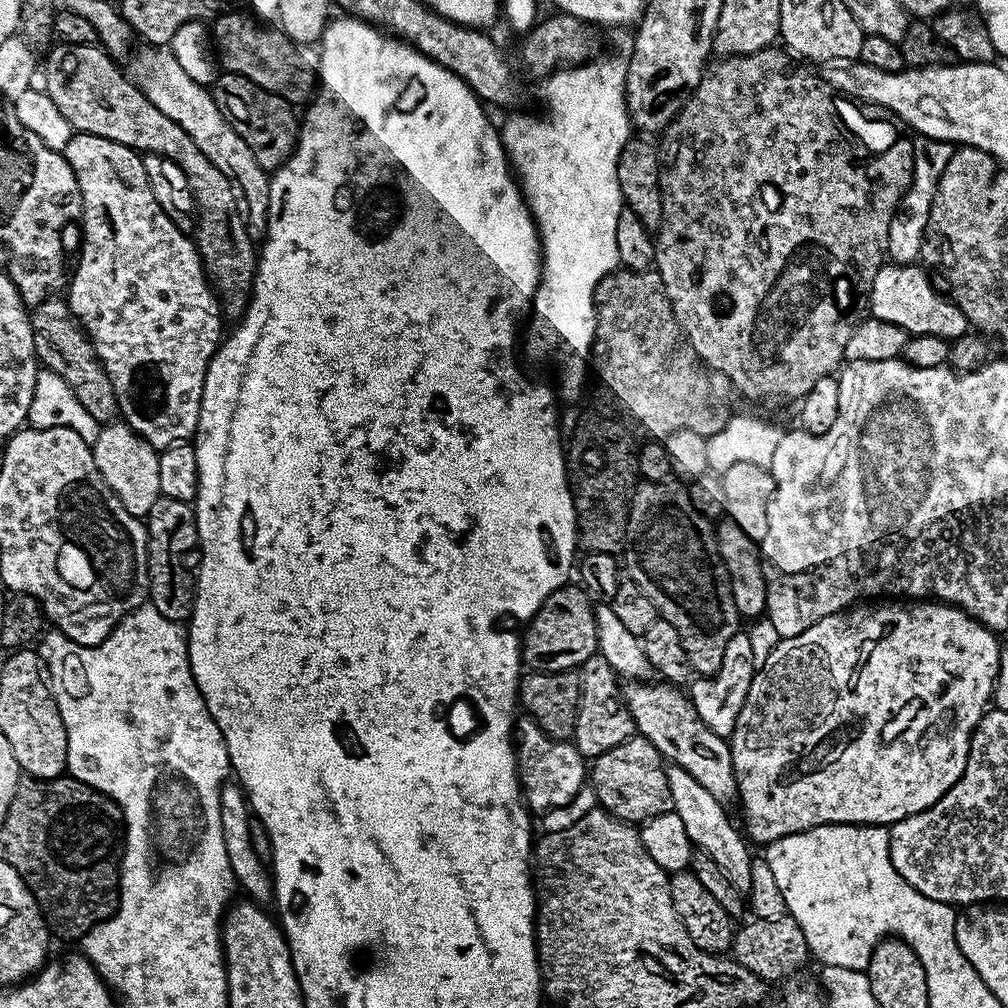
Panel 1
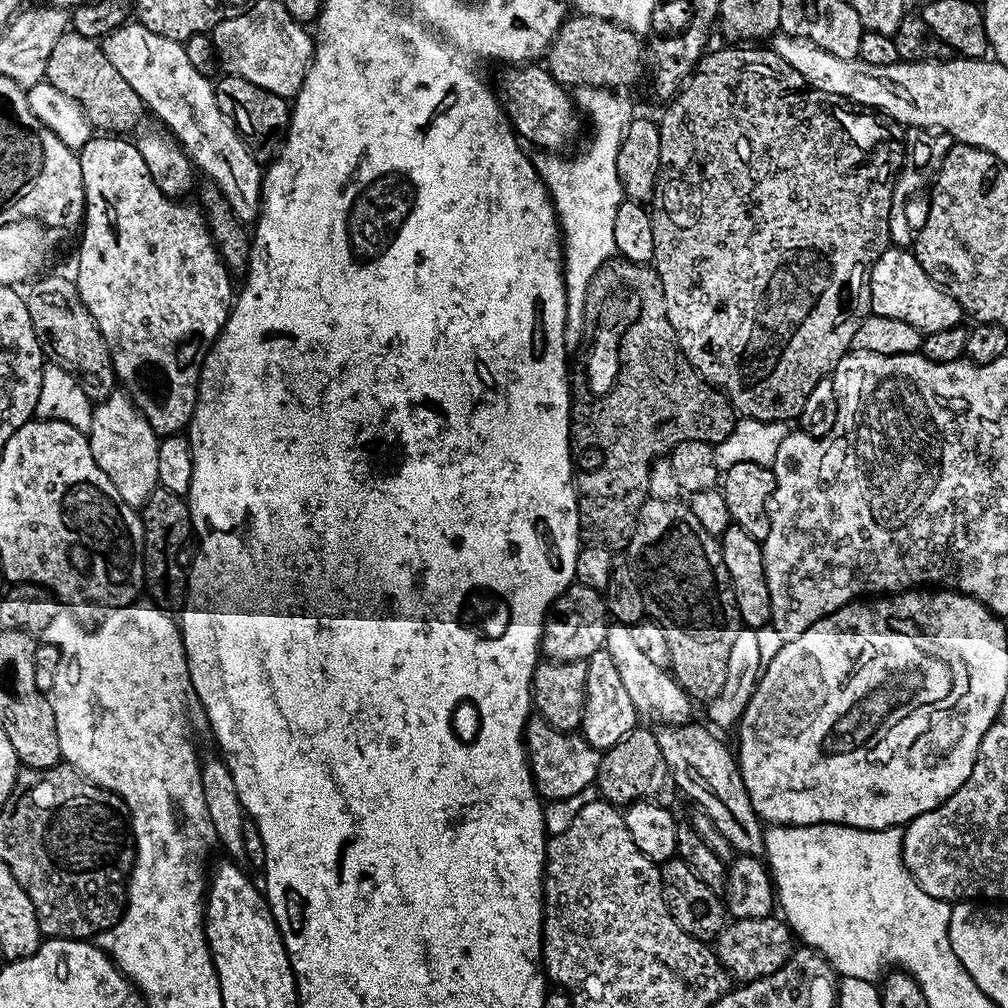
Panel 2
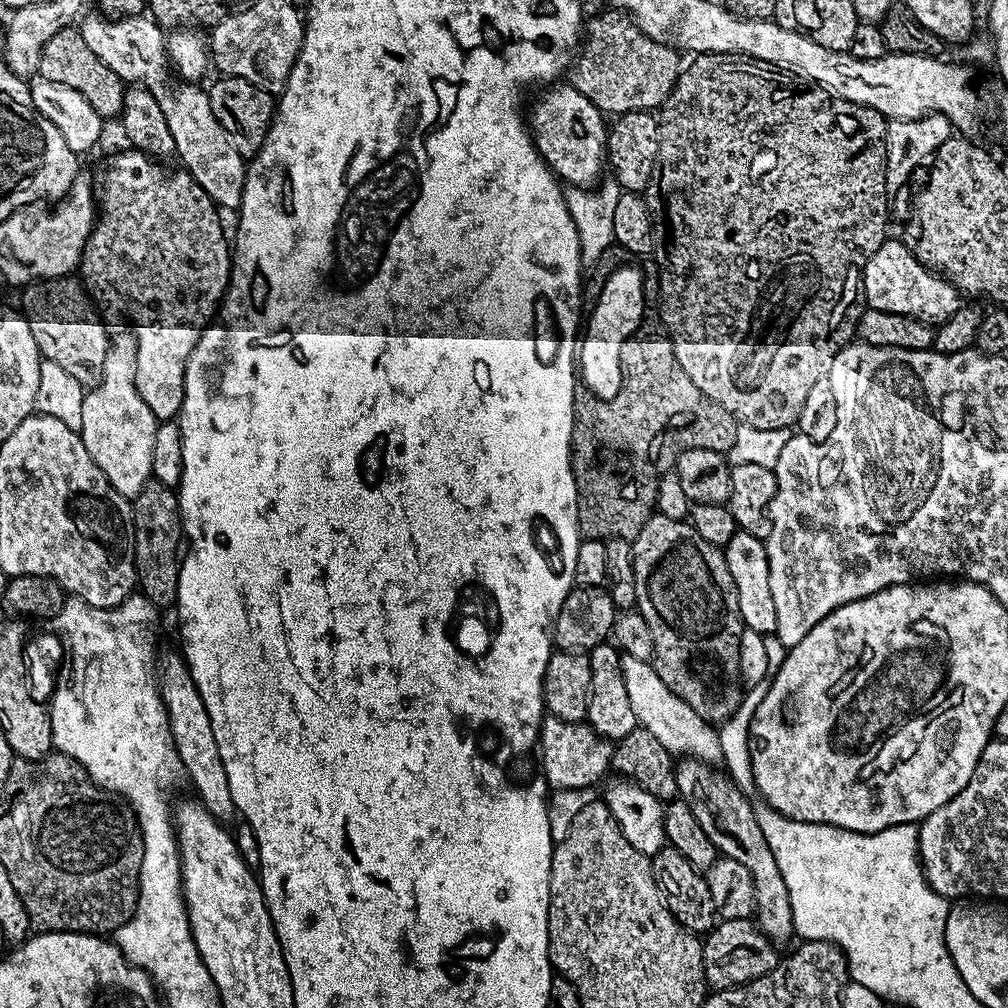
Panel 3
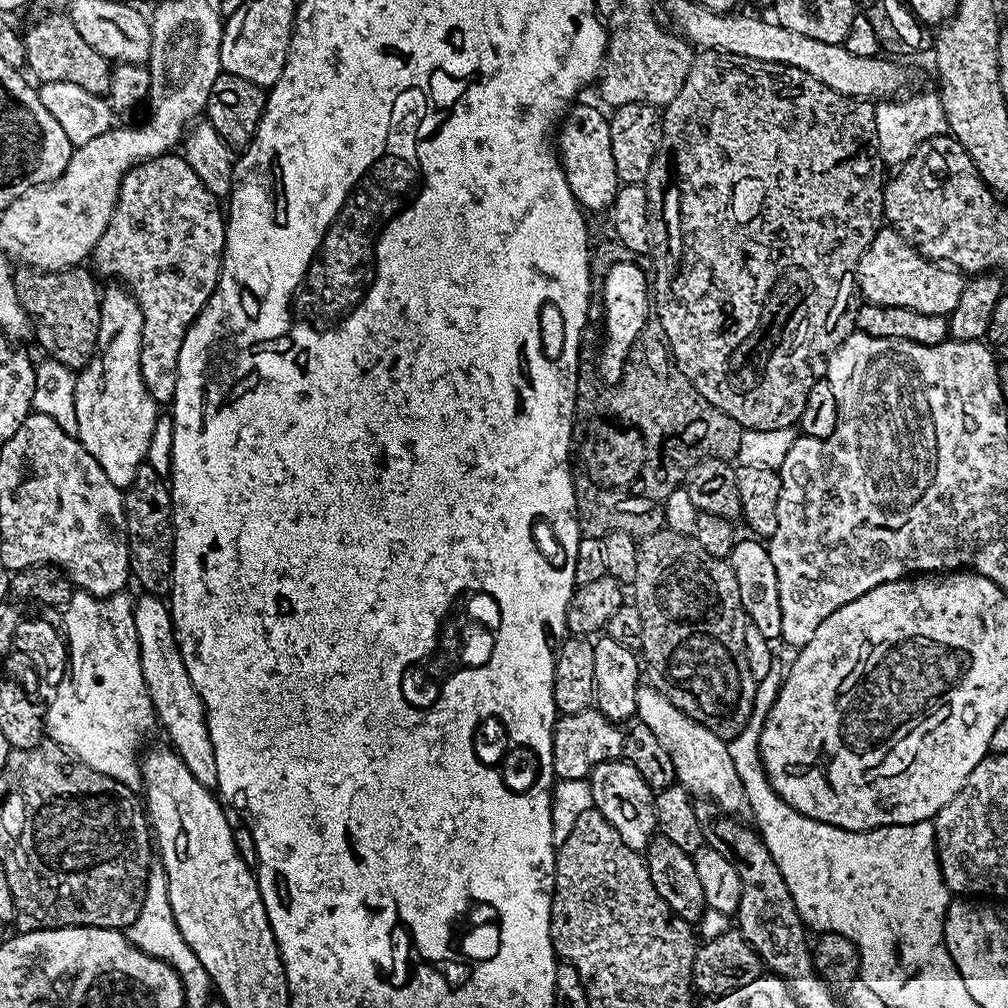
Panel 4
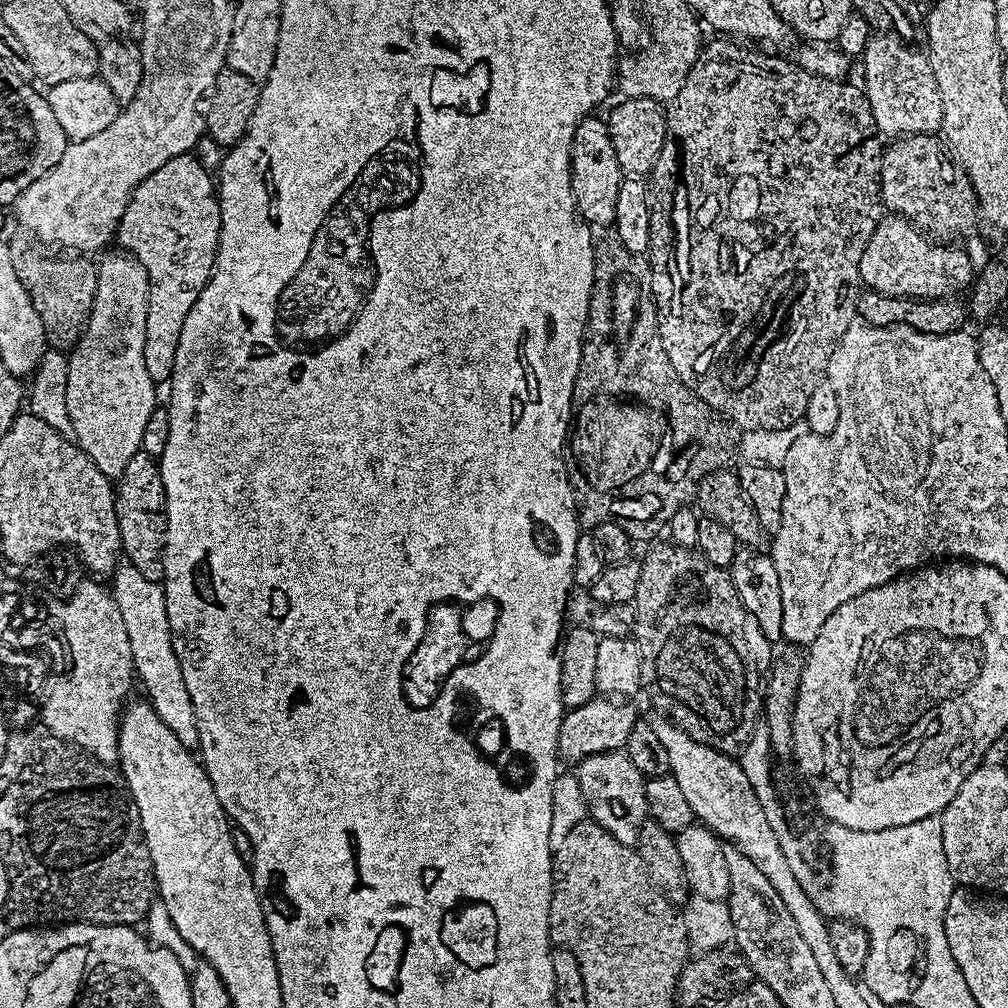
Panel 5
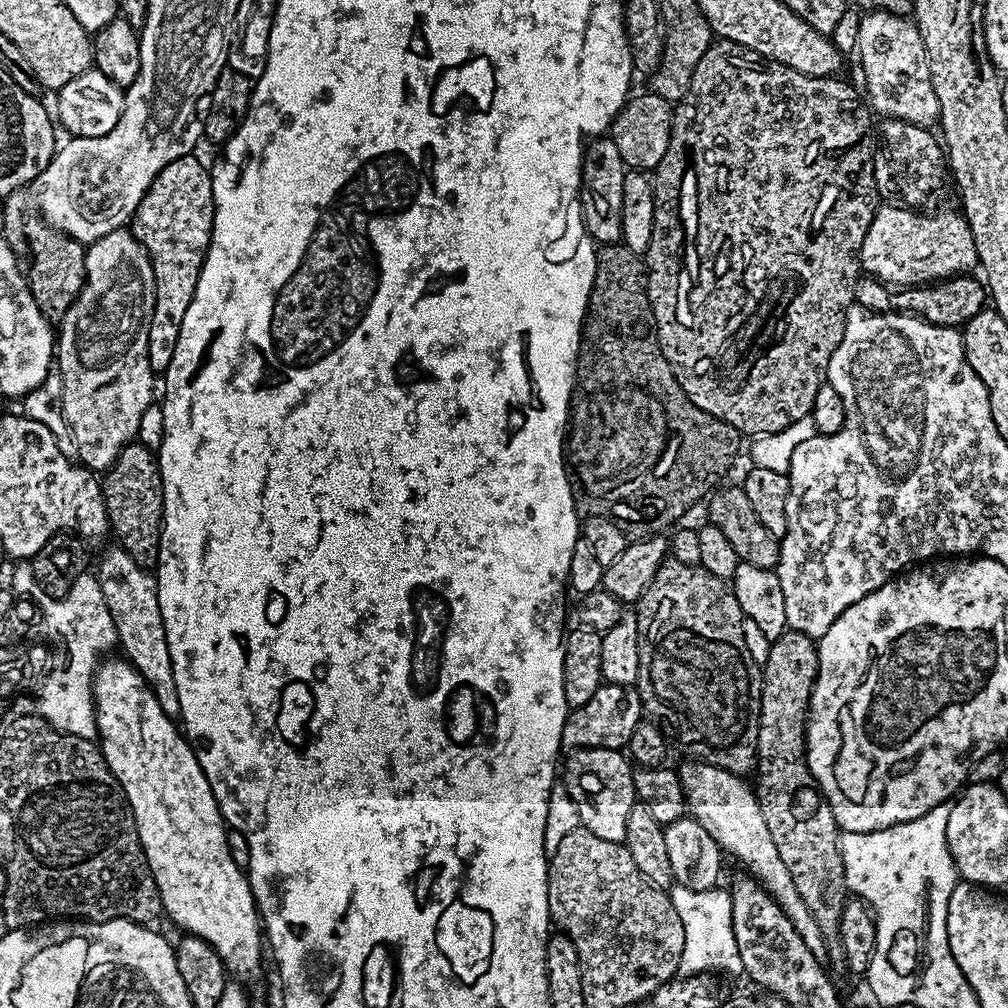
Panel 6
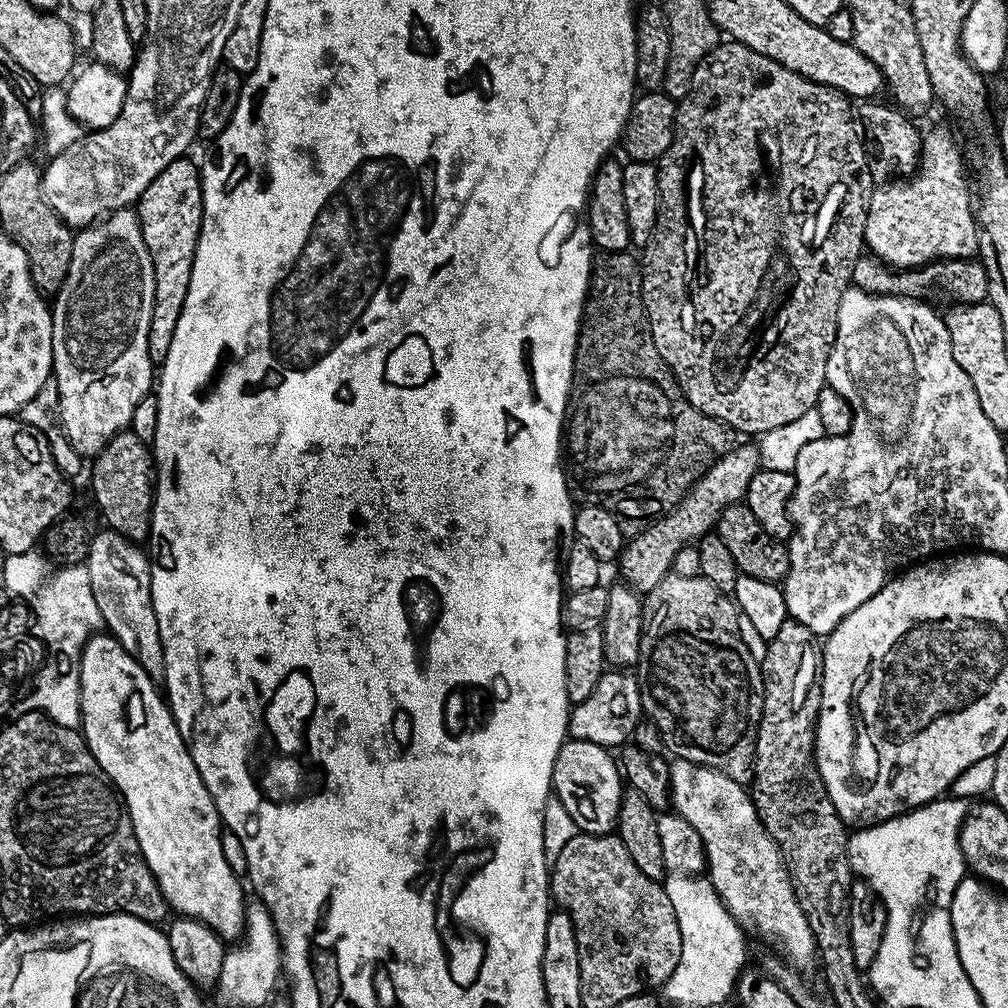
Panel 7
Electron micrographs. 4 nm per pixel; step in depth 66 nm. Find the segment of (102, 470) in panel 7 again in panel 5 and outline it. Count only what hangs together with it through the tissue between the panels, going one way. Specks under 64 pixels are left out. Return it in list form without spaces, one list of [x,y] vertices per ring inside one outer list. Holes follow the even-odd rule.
[[[141,450],[126,462],[126,470],[115,481],[116,517],[120,531],[120,547],[127,563],[139,570],[143,577],[163,581],[166,518],[166,490],[162,486],[159,463]]]

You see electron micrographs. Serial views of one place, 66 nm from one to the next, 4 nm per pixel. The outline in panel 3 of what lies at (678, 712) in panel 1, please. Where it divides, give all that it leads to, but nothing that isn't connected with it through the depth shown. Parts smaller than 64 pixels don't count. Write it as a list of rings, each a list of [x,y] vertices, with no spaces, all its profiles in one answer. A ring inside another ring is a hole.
[[[681,759],[676,765],[677,793],[692,807],[694,818],[702,822],[702,830],[706,830],[710,842],[714,842],[717,853],[734,858],[734,862],[742,862],[742,866],[750,870],[756,895],[755,923],[773,944],[783,946],[788,939],[793,939],[796,927],[794,914],[790,910],[790,894],[786,890],[786,882],[782,882],[782,870],[778,870],[778,862],[774,862],[774,854],[770,854],[770,846],[762,835],[762,826],[758,826],[749,793],[743,792],[723,771],[716,770],[702,760]]]

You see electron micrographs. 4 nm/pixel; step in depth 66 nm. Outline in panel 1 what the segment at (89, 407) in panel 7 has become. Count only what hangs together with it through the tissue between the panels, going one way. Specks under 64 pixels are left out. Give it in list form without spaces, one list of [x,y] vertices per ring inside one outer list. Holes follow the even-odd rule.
[[[108,422],[101,427],[96,443],[92,445],[94,462],[106,478],[106,486],[114,490],[114,494],[130,510],[130,514],[147,517],[150,506],[160,497],[158,486],[158,462],[160,461],[157,449],[151,448],[130,425],[123,422]]]

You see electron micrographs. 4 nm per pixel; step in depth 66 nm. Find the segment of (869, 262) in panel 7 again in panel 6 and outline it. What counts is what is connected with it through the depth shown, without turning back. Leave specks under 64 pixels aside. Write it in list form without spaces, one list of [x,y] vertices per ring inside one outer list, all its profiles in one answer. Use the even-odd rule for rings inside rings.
[[[864,274],[854,286],[854,301],[867,312],[891,312],[897,308],[907,310],[911,315],[943,328],[963,329],[975,315],[986,308],[986,288],[983,283],[975,280],[975,275],[965,274],[953,276],[946,280],[938,280],[931,286],[917,286],[897,291],[896,300],[892,297],[893,289],[881,280]]]

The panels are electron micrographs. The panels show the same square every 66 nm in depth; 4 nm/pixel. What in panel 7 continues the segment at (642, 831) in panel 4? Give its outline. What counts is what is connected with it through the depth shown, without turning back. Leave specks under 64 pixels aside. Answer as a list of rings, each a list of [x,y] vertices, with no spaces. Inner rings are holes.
[[[565,739],[558,750],[558,758],[554,758],[552,792],[555,800],[566,806],[581,833],[589,836],[611,833],[615,829],[625,791],[626,784],[617,757],[609,749],[594,742]]]

